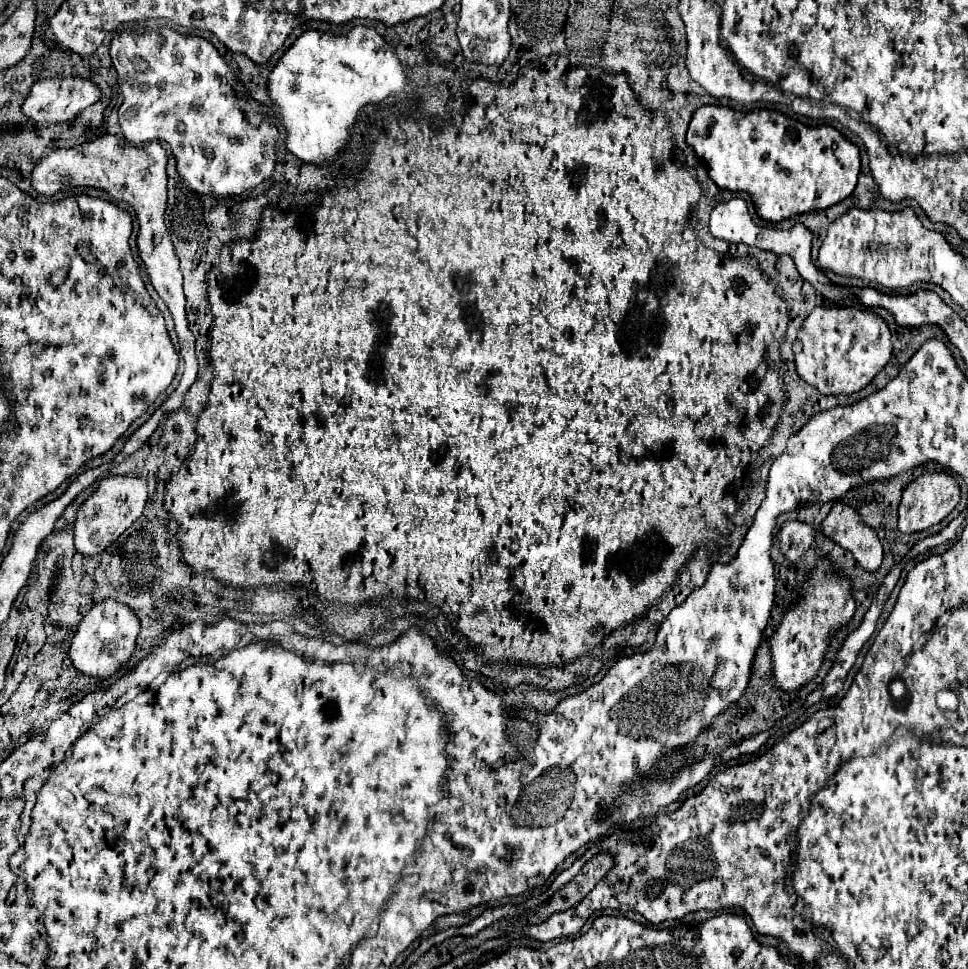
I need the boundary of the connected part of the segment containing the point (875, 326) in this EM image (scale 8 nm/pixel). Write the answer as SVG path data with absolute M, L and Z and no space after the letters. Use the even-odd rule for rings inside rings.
M855 306L815 308L793 344L797 374L825 396L849 396L863 390L889 362L891 352L893 344L887 324L875 312Z

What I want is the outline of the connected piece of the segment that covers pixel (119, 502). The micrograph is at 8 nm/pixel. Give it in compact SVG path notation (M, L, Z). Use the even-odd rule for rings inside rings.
M109 476L105 478L93 496L85 500L77 514L75 524L75 548L83 556L97 556L111 546L143 512L147 502L147 484L133 476Z

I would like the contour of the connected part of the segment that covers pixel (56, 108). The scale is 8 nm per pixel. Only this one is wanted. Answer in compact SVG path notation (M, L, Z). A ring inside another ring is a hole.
M69 76L69 78L45 78L33 84L25 104L23 104L23 114L39 124L57 124L57 122L67 122L77 118L85 108L93 106L101 98L99 86L87 78L79 76Z

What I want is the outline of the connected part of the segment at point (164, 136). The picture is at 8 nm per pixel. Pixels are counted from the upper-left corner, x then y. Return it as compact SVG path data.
M157 28L145 32L119 32L111 40L111 60L117 70L119 90L123 94L123 104L117 112L123 136L133 142L159 140L167 144L177 160L179 176L199 194L229 198L243 194L249 188L259 186L271 176L277 164L277 140L279 130L271 124L261 124L253 128L241 110L243 100L231 88L229 66L219 56L217 48L199 36L185 36L173 28Z

